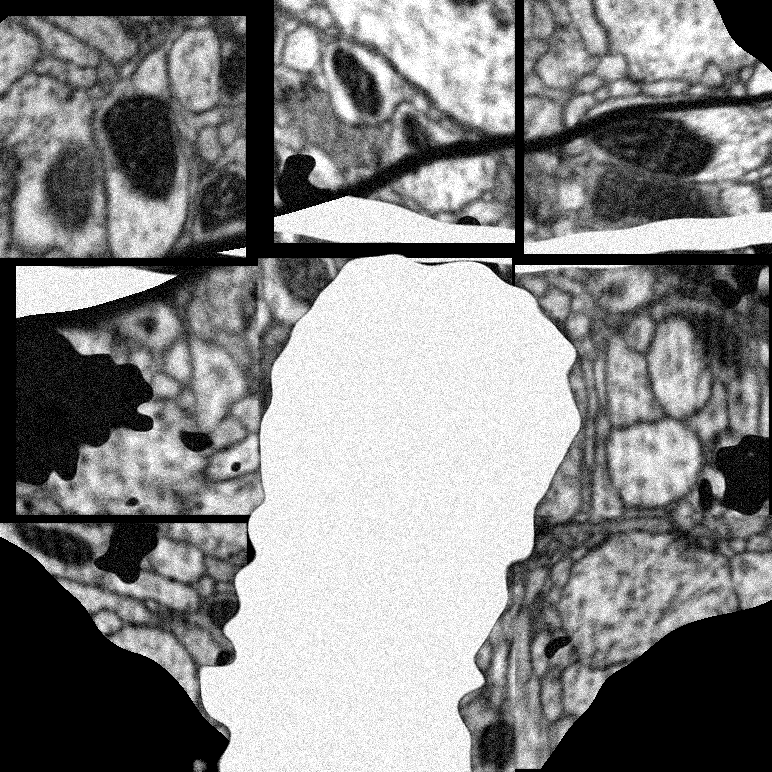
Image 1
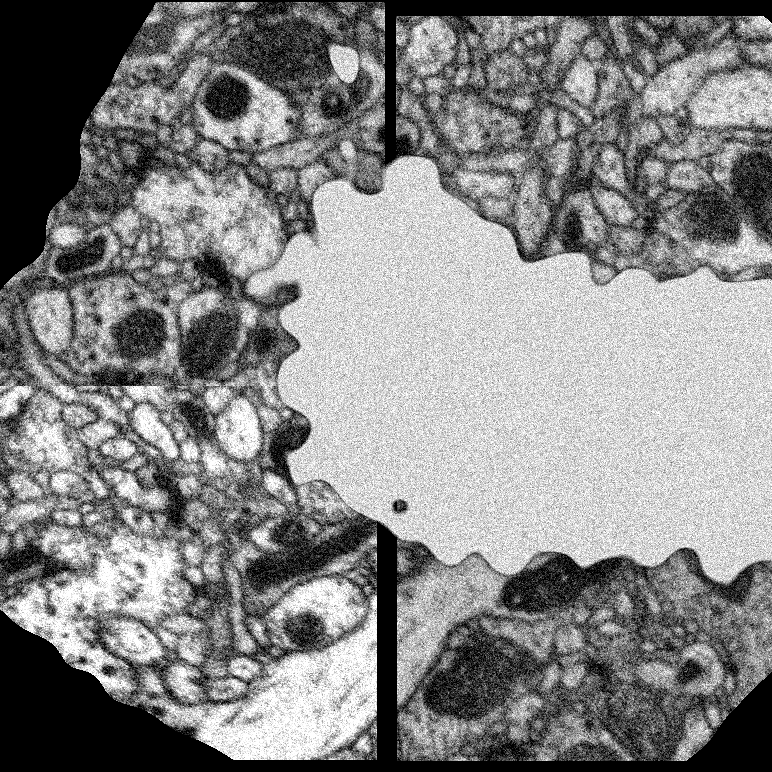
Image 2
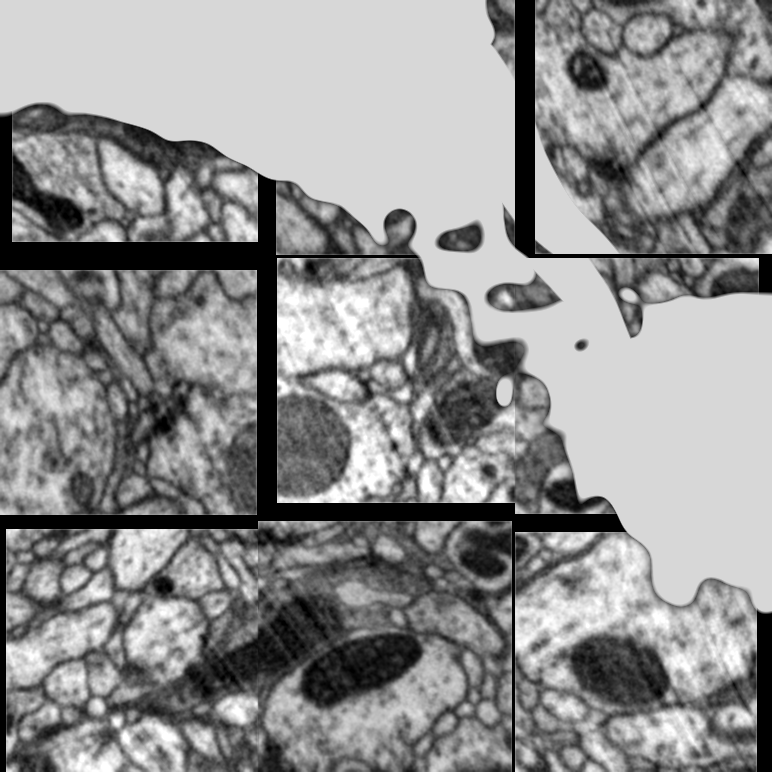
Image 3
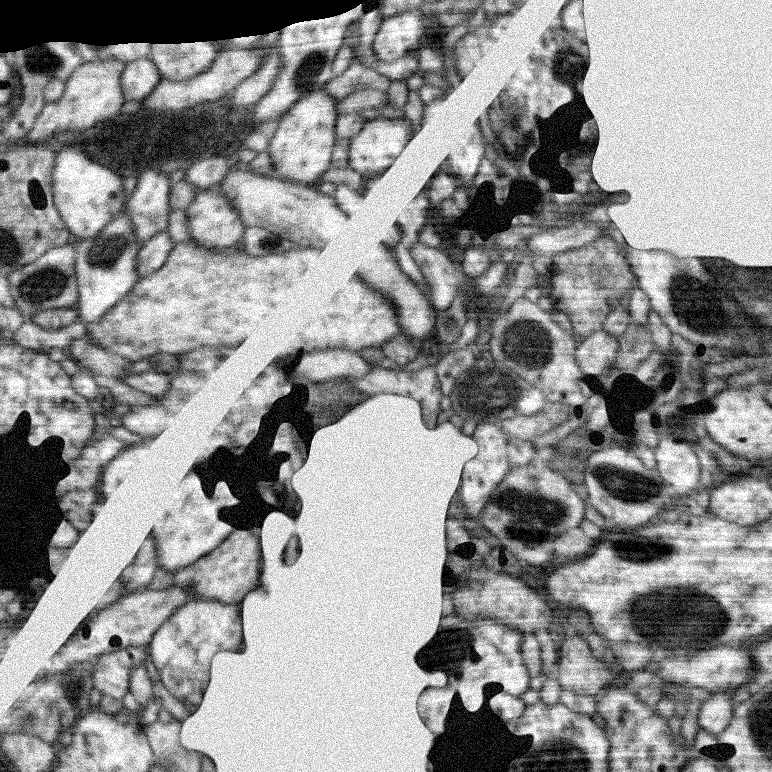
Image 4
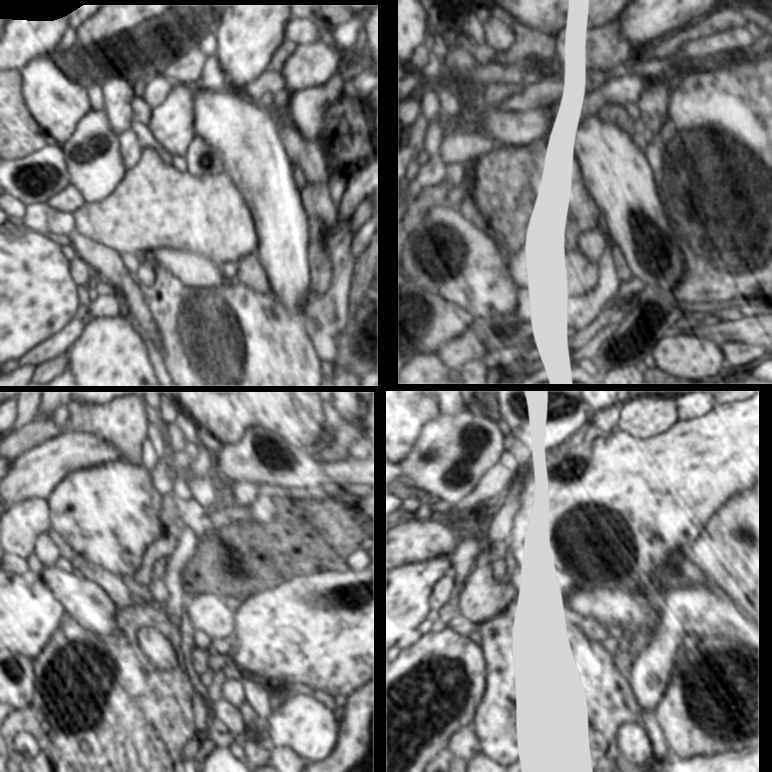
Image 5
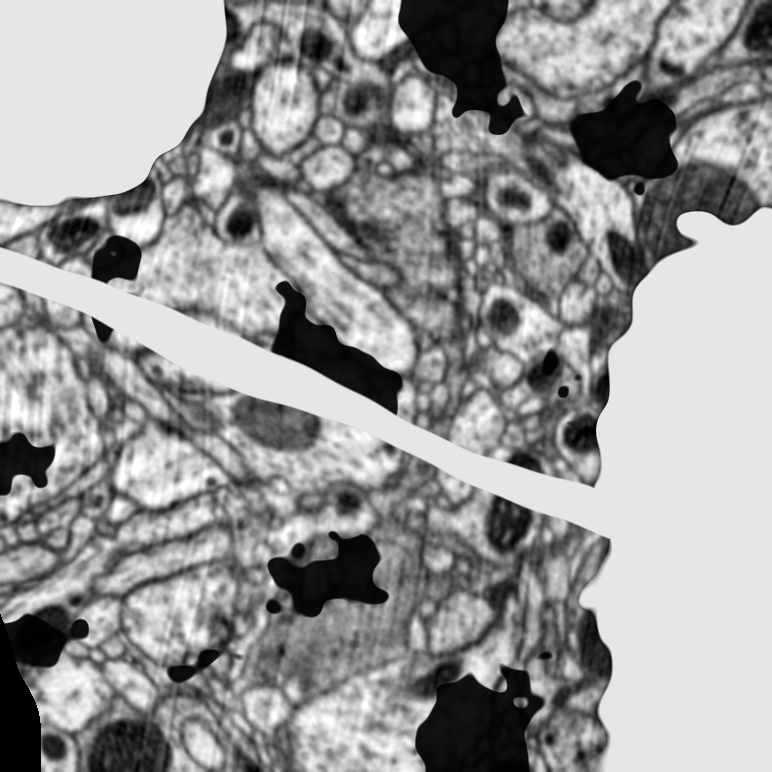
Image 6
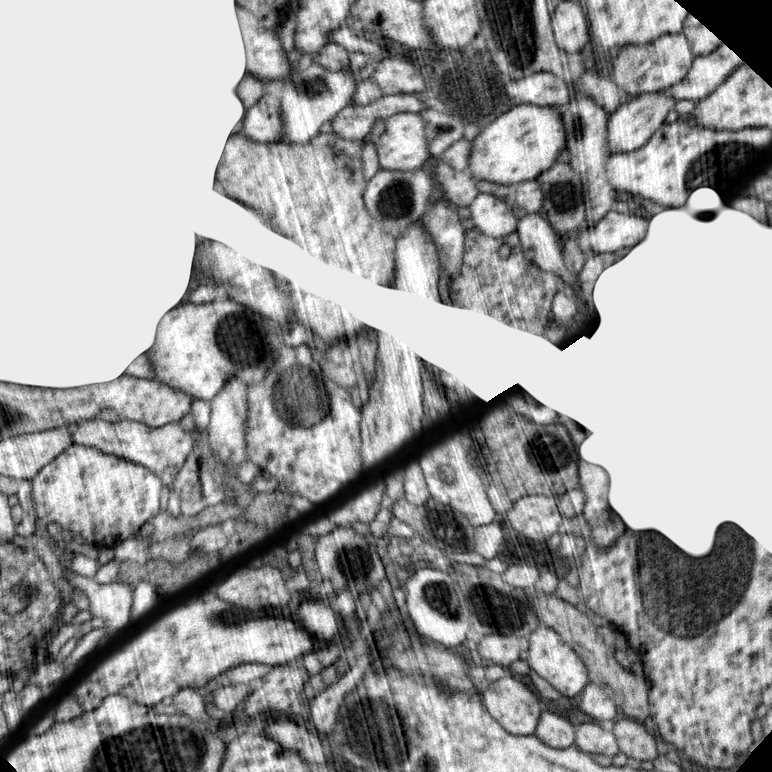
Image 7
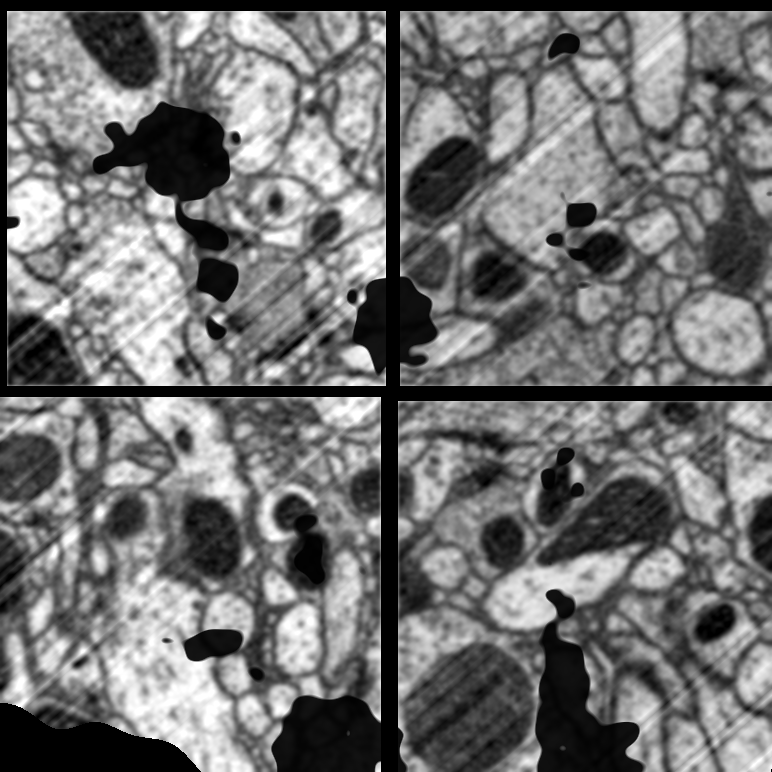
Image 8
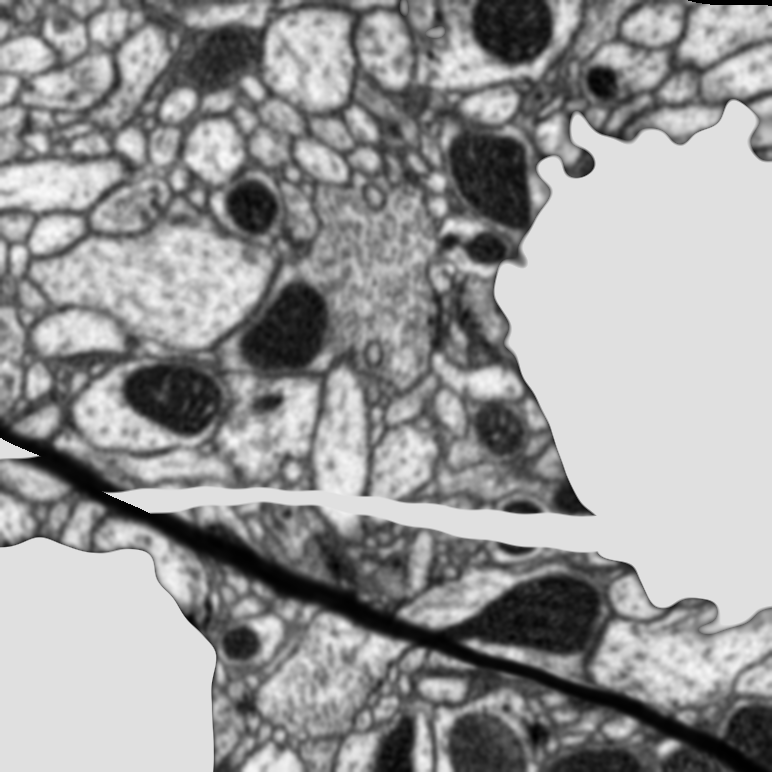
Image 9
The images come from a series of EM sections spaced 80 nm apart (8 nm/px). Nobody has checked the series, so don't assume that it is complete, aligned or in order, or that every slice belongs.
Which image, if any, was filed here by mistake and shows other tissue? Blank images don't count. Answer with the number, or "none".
2

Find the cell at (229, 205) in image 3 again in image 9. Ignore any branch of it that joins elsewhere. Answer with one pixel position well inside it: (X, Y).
(214, 148)

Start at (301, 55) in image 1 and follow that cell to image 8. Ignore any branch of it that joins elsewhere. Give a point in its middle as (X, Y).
(276, 590)

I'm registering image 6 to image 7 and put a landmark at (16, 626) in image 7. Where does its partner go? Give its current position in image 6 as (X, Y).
(225, 770)

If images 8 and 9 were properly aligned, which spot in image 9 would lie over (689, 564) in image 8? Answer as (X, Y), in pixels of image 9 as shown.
(545, 119)

